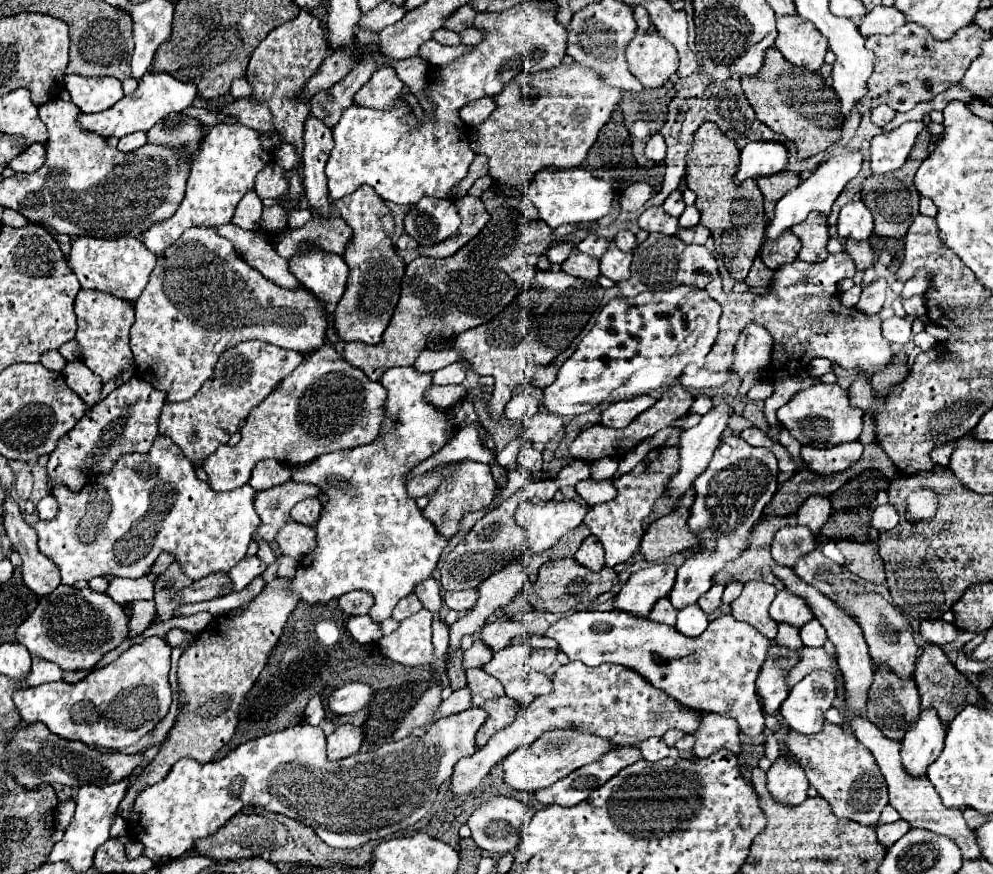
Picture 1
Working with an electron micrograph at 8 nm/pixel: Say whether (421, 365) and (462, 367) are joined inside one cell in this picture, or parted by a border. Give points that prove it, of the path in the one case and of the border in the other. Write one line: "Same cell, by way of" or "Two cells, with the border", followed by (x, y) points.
Two cells, with the border (432, 373), (437, 372), (438, 370), (441, 370), (442, 368), (449, 366), (450, 364), (455, 364), (456, 362), (460, 361)

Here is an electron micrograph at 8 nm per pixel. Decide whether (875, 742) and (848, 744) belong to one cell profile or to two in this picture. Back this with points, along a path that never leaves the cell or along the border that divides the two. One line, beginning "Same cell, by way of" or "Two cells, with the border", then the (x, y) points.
Two cells, with the border (845, 726), (851, 733), (856, 735), (856, 738), (874, 756), (876, 764), (878, 764), (882, 771), (883, 779), (886, 780), (889, 803)

